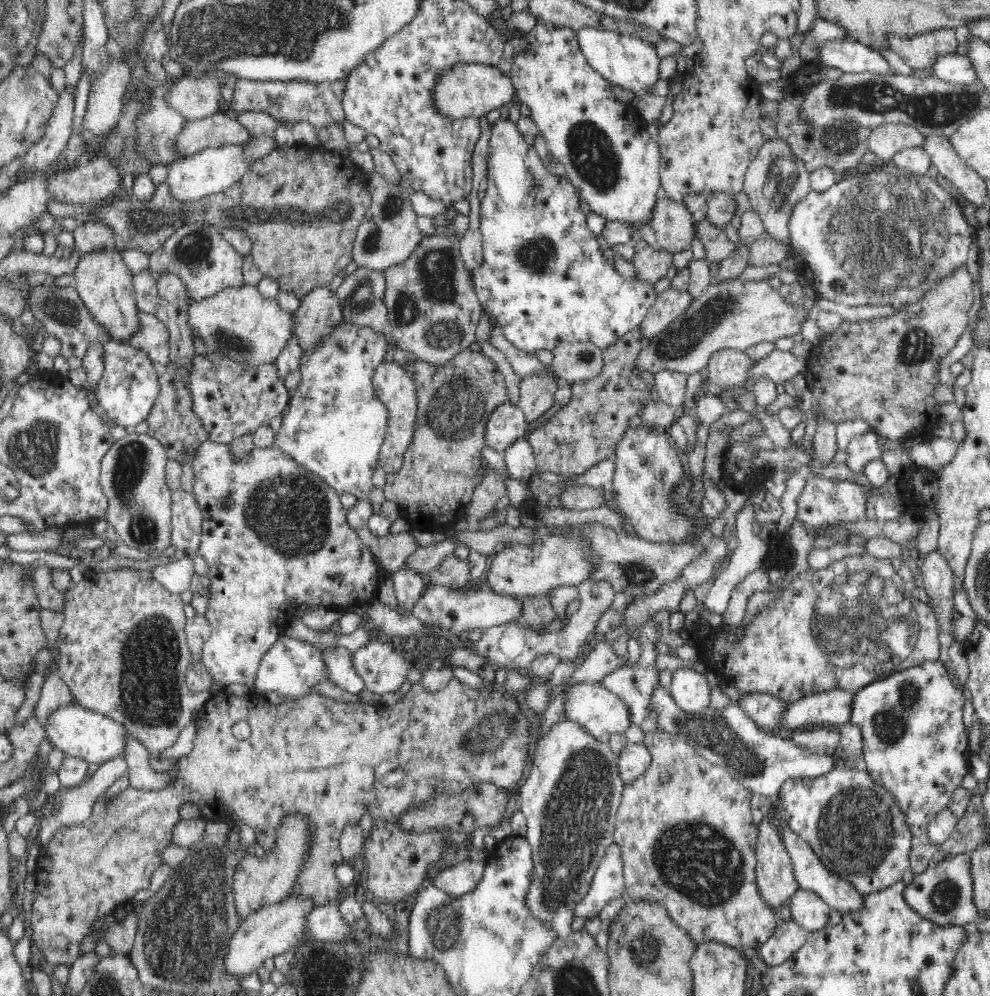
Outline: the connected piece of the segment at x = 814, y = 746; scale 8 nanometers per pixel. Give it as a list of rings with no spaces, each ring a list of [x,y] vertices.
[[[818,726],[811,731],[794,730],[789,737],[799,747],[808,751],[832,755],[840,744],[840,733],[837,728]]]

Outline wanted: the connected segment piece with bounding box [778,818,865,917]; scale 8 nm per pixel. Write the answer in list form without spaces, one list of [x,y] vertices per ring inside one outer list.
[[[784,818],[779,822],[778,827],[781,844],[790,855],[799,888],[804,888],[804,891],[814,892],[814,895],[818,895],[825,904],[829,905],[830,909],[840,911],[842,917],[846,913],[858,912],[862,908],[865,896],[860,895],[852,884],[846,883],[844,879],[840,879],[834,873],[830,873],[830,870],[822,864],[809,845],[790,829]]]

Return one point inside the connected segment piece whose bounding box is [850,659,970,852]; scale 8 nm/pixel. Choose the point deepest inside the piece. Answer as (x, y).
(914, 743)

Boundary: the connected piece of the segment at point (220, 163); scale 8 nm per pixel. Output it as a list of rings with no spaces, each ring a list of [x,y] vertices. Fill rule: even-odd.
[[[231,144],[219,147],[208,147],[190,155],[180,164],[168,164],[169,185],[173,198],[178,201],[200,201],[217,196],[222,191],[229,191],[249,171],[248,159],[243,144]]]

